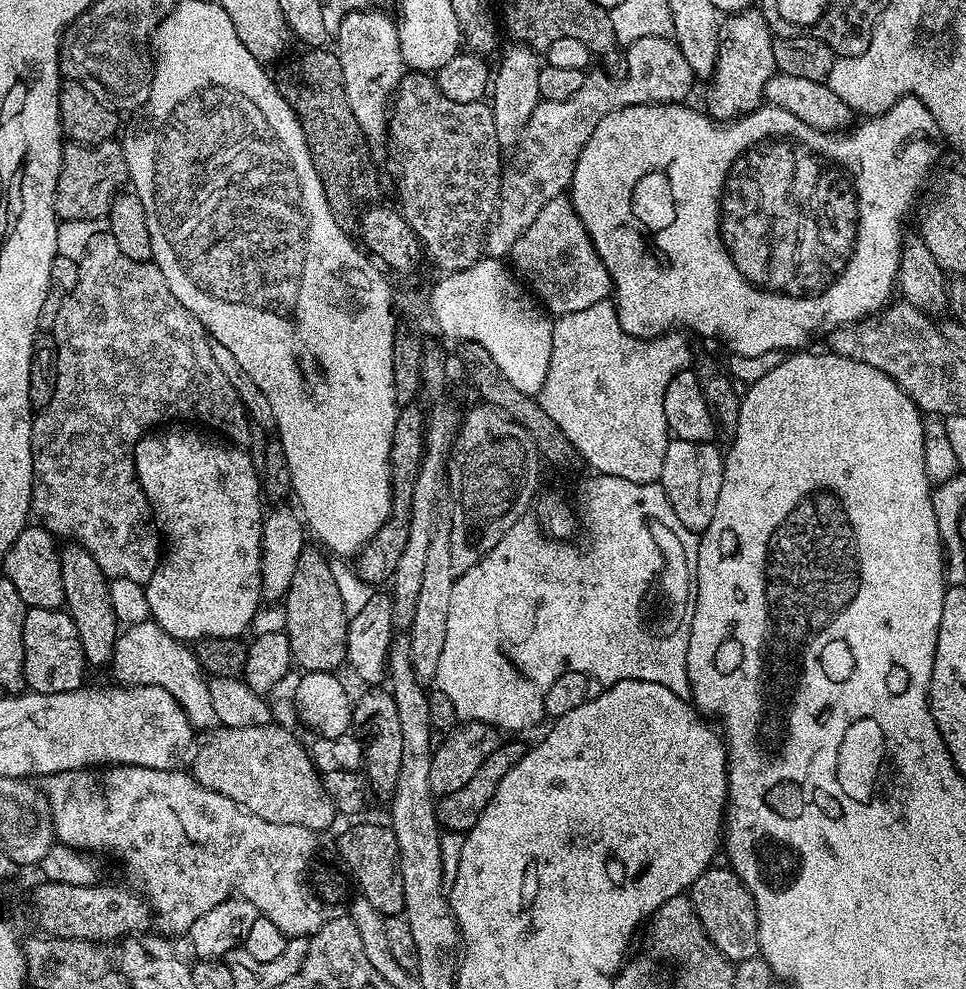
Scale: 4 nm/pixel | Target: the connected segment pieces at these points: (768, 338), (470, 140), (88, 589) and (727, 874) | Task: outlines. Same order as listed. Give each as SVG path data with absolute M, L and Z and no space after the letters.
M914 95L904 96L897 104L891 104L888 110L880 116L870 116L861 119L861 124L857 126L856 133L851 130L841 130L824 132L811 128L806 122L802 122L794 114L788 113L786 109L775 108L773 106L761 106L754 109L753 112L746 112L736 117L731 122L721 122L712 119L711 116L703 111L695 112L692 108L684 108L683 103L673 102L671 104L639 104L638 106L626 106L606 114L602 122L590 134L586 146L580 151L580 157L576 163L576 169L572 175L570 185L570 199L582 226L586 226L588 237L592 239L594 250L598 258L606 266L606 270L612 279L614 289L614 303L616 313L620 319L622 330L627 336L635 336L642 340L650 340L653 336L662 336L665 332L675 329L679 326L681 329L693 328L700 336L721 336L729 344L731 351L738 355L758 355L767 351L781 350L800 350L805 347L804 344L811 336L816 336L819 332L831 334L838 328L843 328L845 324L854 324L858 320L863 320L866 316L871 316L883 309L889 303L888 295L894 292L894 285L897 283L897 269L900 266L900 256L902 241L900 242L900 224L899 220L907 214L912 208L912 203L916 200L916 191L920 188L920 183L928 176L928 171L936 164L936 159L940 156L940 144L942 145L942 135L940 127L936 125L936 119L930 114L930 110Z
M405 71L404 77L398 82L396 91L390 100L390 119L386 129L387 135L392 135L392 160L396 163L396 196L400 199L398 211L406 218L410 230L414 230L419 247L423 255L428 256L441 269L441 273L462 271L482 256L482 245L486 240L486 229L494 216L494 205L498 200L502 163L500 153L502 147L494 128L494 114L487 103L475 100L474 102L453 102L440 92L435 79L427 72Z
M75 542L67 546L69 548L61 547L58 552L60 578L64 587L63 607L74 622L74 626L78 626L78 638L82 642L85 661L89 665L107 665L112 659L112 651L116 645L118 621L110 606L105 574L85 548Z
M723 867L706 869L692 883L690 899L694 914L698 914L698 922L702 922L702 930L706 930L710 942L714 942L714 946L718 946L718 950L722 950L728 960L739 962L760 955L758 914L750 890L746 890L746 886L736 877L731 867Z

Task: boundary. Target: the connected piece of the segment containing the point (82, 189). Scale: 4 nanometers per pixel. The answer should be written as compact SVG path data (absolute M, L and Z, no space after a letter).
M119 139L104 140L100 144L65 143L60 154L56 192L52 195L57 217L61 221L107 217L109 206L121 191L120 183L125 183L127 170Z

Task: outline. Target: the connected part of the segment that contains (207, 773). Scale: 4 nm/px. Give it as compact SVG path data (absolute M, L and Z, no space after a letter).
M275 723L252 728L213 727L203 733L204 741L192 760L190 775L204 788L230 798L266 822L302 826L320 834L332 822L334 807L324 792L321 773L309 749L303 748Z

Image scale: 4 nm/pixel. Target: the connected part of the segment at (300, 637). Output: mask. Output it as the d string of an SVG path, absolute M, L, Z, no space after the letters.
M306 546L298 558L298 566L294 566L290 590L282 601L285 618L283 632L288 636L292 662L297 669L335 673L340 670L338 668L345 667L348 659L346 634L350 615L343 608L342 594L331 574L329 557L319 547L316 548Z

